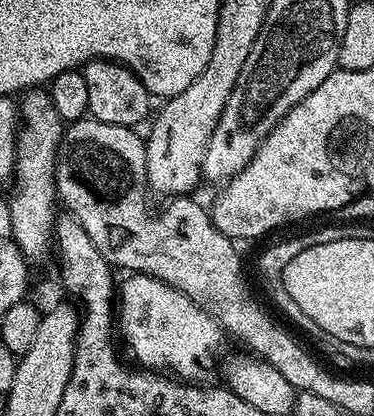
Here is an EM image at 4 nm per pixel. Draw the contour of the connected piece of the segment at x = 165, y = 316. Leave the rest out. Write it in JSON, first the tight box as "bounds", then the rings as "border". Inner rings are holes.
{"bounds":[118,273,226,381],"border":[[[132,273],[127,276],[128,279],[124,284],[119,284],[118,287],[118,335],[124,338],[124,343],[128,346],[128,351],[133,355],[135,362],[139,364],[141,368],[151,369],[161,373],[171,373],[175,378],[182,379],[185,381],[196,381],[199,380],[199,375],[203,373],[208,367],[208,354],[211,351],[216,351],[220,347],[220,342],[226,339],[226,332],[219,323],[216,322],[216,318],[212,315],[208,315],[198,305],[194,305],[194,301],[190,301],[190,297],[183,295],[178,289],[174,289],[170,285],[166,285],[162,281],[158,281],[152,275],[141,275],[139,273]]]}

